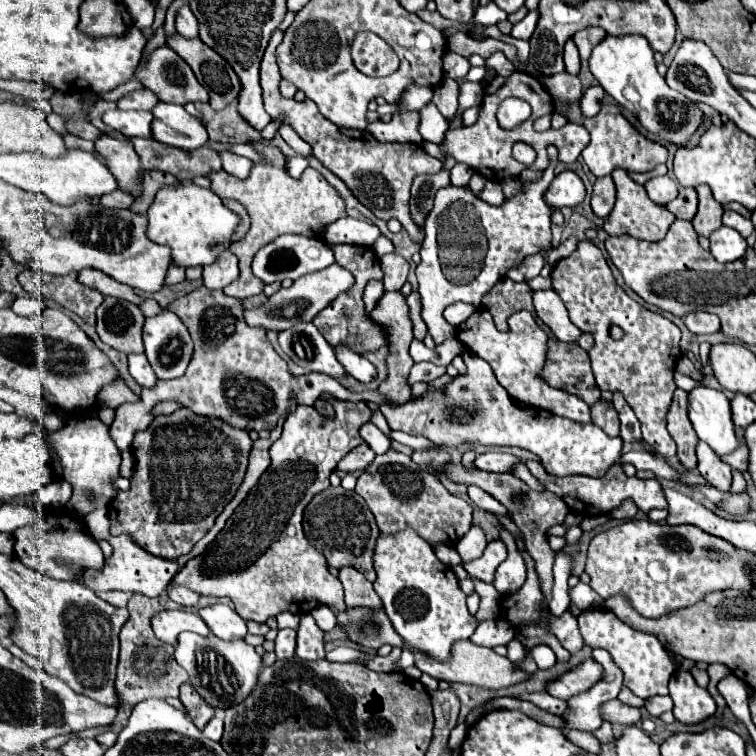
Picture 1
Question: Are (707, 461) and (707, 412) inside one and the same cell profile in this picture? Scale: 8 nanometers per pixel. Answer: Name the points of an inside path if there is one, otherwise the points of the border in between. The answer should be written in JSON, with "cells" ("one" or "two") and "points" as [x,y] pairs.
{"cells":"two","points":[[699,441],[706,442],[706,444],[708,444],[708,446],[712,448],[713,453],[716,453],[722,459]]}

